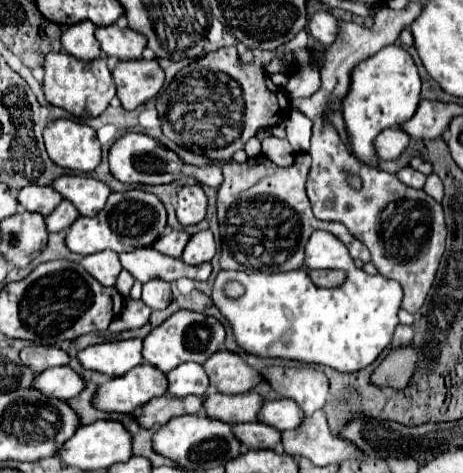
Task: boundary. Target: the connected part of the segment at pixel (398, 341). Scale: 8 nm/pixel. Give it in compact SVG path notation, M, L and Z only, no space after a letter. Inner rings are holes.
M398 325L394 339L392 339L392 347L406 347L412 341L412 327L406 325Z

